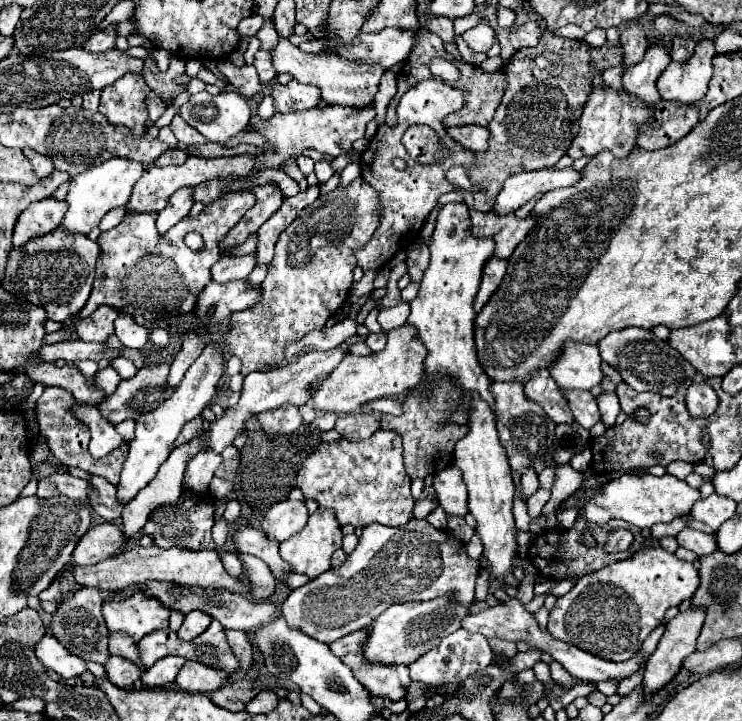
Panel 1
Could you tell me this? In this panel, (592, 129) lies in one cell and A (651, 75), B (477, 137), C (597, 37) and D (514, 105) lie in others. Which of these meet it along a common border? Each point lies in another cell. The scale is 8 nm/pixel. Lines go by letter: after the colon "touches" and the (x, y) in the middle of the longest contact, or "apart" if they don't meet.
A: touches (637, 99)
B: apart
C: apart
D: touches (579, 120)

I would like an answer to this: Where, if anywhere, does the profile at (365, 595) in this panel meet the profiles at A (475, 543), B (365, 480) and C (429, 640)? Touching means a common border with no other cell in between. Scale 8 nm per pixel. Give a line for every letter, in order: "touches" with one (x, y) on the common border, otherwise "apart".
A: touches (468, 554)
B: touches (387, 525)
C: touches (421, 601)

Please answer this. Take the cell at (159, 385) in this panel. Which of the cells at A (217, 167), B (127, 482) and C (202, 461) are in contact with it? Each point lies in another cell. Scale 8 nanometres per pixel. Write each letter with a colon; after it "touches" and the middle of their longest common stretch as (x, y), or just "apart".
A: apart
B: touches (156, 407)
C: apart

